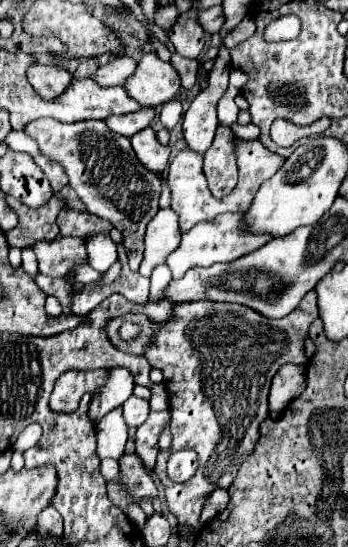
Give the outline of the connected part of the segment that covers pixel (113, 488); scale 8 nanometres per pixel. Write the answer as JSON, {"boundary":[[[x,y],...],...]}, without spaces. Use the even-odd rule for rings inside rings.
{"boundary":[[[123,455],[119,459],[121,479],[119,481],[107,481],[107,493],[115,507],[123,509],[123,513],[129,513],[129,503],[141,503],[141,499],[151,499],[153,509],[162,515],[161,501],[157,487],[151,479],[151,475],[145,471],[141,459],[137,455]]]}

